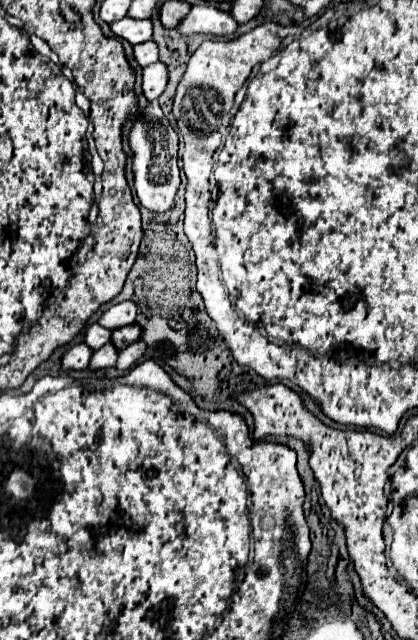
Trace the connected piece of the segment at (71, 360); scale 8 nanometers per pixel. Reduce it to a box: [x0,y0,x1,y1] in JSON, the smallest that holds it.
[62,344,90,370]

